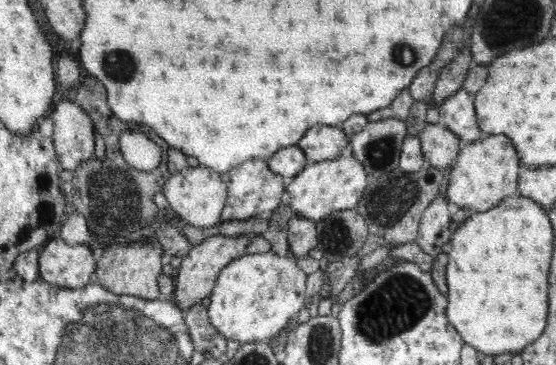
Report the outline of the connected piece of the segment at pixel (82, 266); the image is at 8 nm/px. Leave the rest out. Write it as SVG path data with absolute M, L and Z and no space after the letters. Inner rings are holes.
M55 236L39 249L40 278L60 288L77 289L93 281L94 253L86 245L69 245Z

